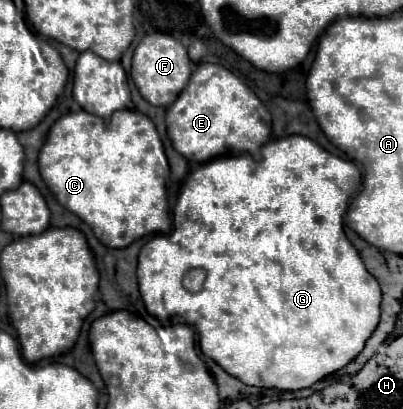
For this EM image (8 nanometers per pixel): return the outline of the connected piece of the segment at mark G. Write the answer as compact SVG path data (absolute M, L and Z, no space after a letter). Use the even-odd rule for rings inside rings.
M289 135L283 139L269 141L259 149L257 157L243 153L243 155L219 157L209 163L203 163L187 177L183 193L177 199L177 205L173 209L173 225L175 225L173 231L169 235L161 234L151 237L139 253L137 277L139 277L139 291L147 311L163 322L174 317L181 317L187 325L195 327L203 355L211 357L229 375L237 377L239 381L247 385L265 387L265 389L281 389L281 391L299 391L343 369L349 361L353 361L361 353L365 341L375 331L379 323L379 305L381 305L381 289L377 279L365 269L357 249L349 243L343 231L343 215L347 212L351 195L358 192L359 185L361 185L361 173L353 161L327 153L321 145L317 145L315 141L303 135ZM193 267L201 267L207 271L207 281L203 289L197 293L191 293L181 285L185 271Z

